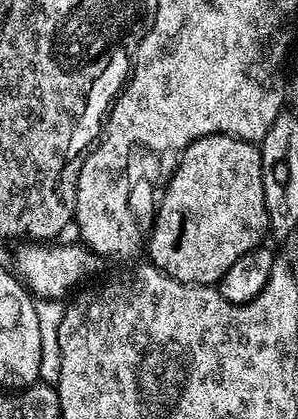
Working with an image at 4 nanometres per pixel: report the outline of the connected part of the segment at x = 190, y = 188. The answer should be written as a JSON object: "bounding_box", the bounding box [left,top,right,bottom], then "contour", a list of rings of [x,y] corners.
{"bounding_box":[147,136,270,285],"contour":[[[199,136],[197,141],[190,141],[186,146],[172,172],[173,177],[169,180],[169,189],[166,190],[165,197],[162,200],[160,197],[153,226],[147,237],[147,252],[149,248],[148,263],[184,284],[216,285],[223,278],[223,274],[227,274],[227,270],[231,270],[231,266],[235,266],[235,262],[239,262],[239,258],[243,258],[243,254],[247,254],[251,249],[258,247],[264,241],[261,239],[267,236],[270,231],[267,206],[264,205],[263,166],[261,165],[260,147],[254,141],[241,140],[237,136]]]}

